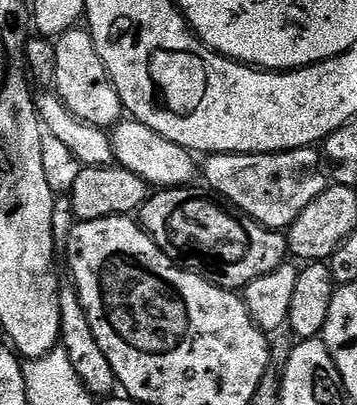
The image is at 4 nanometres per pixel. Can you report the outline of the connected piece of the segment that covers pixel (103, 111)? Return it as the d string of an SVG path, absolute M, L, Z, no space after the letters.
M76 27L65 31L55 41L57 51L57 71L53 75L54 92L77 115L77 119L96 125L99 129L110 130L119 124L125 110L121 103L121 95L117 95L115 85L109 79L109 71L105 71L105 63L101 63L101 55L97 55L97 47L93 47L93 39L86 28Z

